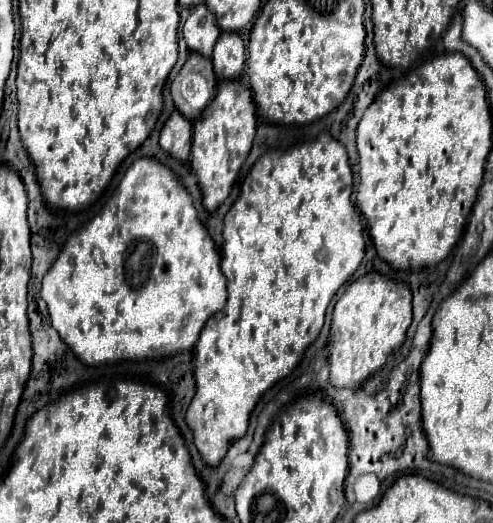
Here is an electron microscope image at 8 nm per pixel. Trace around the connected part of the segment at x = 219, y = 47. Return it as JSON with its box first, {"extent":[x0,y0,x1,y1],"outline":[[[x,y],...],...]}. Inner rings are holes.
{"extent":[211,32,245,80],"outline":[[[221,32],[211,60],[219,80],[239,78],[245,64],[245,44],[241,36],[237,32]]]}

